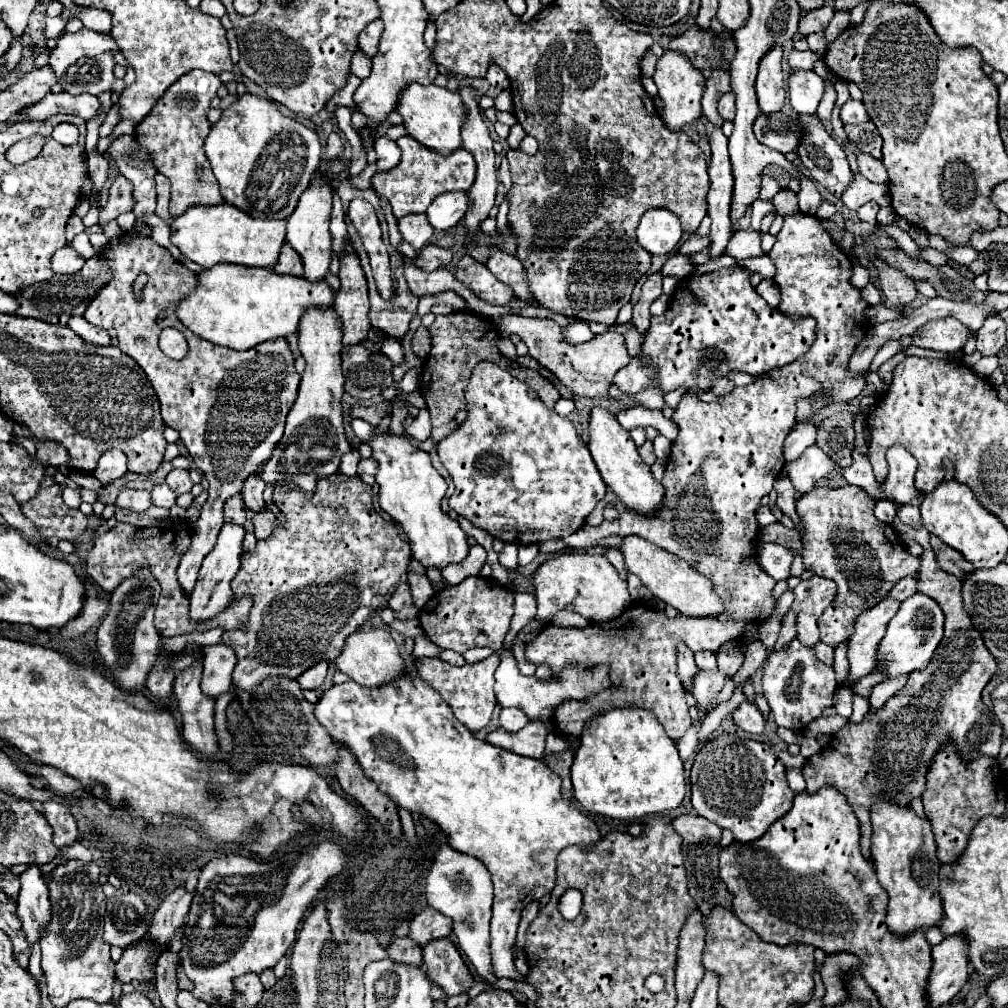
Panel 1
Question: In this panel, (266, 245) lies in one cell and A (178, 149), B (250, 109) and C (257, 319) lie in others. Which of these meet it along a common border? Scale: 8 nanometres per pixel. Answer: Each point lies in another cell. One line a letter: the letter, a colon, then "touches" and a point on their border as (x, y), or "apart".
A: touches (197, 205)
B: touches (249, 215)
C: touches (239, 264)

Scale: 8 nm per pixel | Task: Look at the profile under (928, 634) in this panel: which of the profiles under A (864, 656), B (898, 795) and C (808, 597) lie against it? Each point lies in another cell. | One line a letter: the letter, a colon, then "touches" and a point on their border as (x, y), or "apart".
A: touches (885, 633)
B: touches (943, 629)
C: apart

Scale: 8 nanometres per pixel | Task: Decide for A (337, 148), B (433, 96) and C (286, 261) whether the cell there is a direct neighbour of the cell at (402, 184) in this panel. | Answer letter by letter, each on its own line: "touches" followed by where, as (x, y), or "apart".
A: apart
B: touches (432, 149)
C: apart

